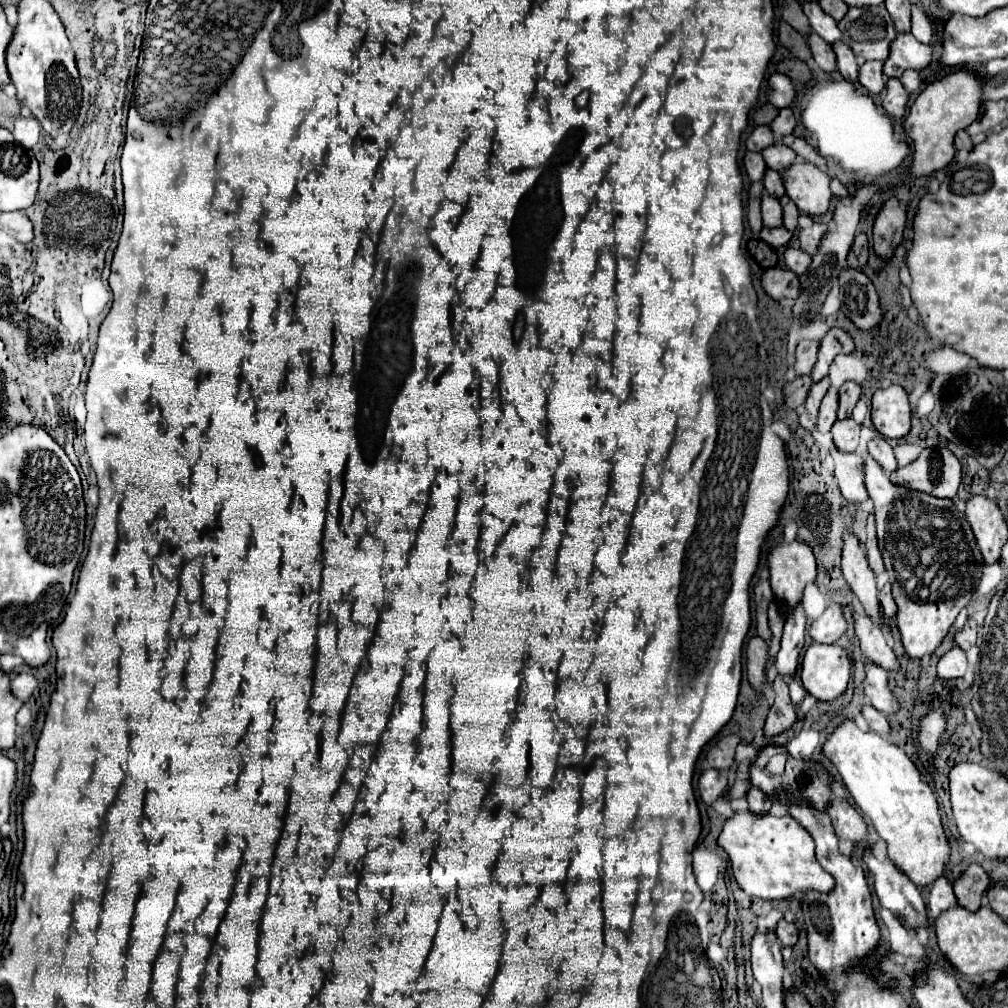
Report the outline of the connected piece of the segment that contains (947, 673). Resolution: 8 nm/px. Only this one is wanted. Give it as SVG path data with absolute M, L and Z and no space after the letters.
M954 646L950 652L946 652L940 660L938 660L938 678L942 680L950 680L950 678L960 678L964 676L968 666L966 654L962 648Z

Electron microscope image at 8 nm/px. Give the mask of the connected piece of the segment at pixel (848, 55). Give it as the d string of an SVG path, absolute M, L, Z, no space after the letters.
M834 42L832 50L836 54L836 68L838 68L838 72L846 80L858 82L858 64L854 60L854 52L844 42Z

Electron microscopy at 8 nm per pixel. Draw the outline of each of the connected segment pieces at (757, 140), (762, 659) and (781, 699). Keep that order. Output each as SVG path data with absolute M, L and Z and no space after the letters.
M756 126L752 130L752 134L746 138L746 148L752 152L760 152L770 144L774 144L774 136L770 132L770 126Z
M752 636L746 644L746 674L748 682L756 692L760 692L762 684L768 680L764 674L768 662L768 644L760 636Z
M778 674L772 682L772 688L776 692L776 700L768 712L768 718L766 718L766 726L764 726L764 732L768 736L774 736L774 734L780 734L784 730L788 730L794 722L796 722L796 710L790 702L790 696L788 696L788 684L786 680Z

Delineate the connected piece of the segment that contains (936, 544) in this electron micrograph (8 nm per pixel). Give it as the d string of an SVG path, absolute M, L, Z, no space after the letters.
M866 456L864 462L864 484L876 508L874 514L876 514L878 544L884 556L886 570L890 574L892 596L898 606L896 626L902 636L902 646L910 660L920 660L924 656L934 654L934 650L950 630L956 614L972 600L974 586L982 576L982 556L974 542L970 524L966 522L964 514L960 514L960 510L952 500L946 498L942 500L924 492L914 492L908 488L894 486L884 474L884 470L880 468L880 464L870 456Z

